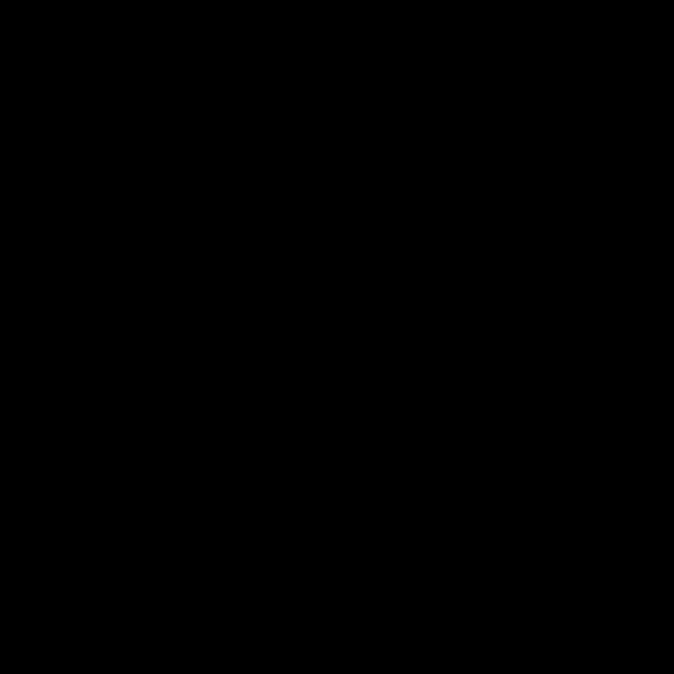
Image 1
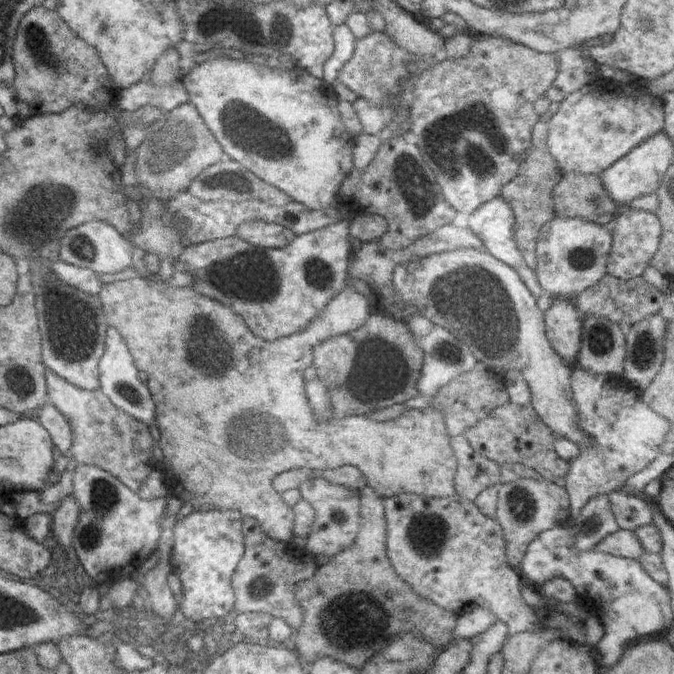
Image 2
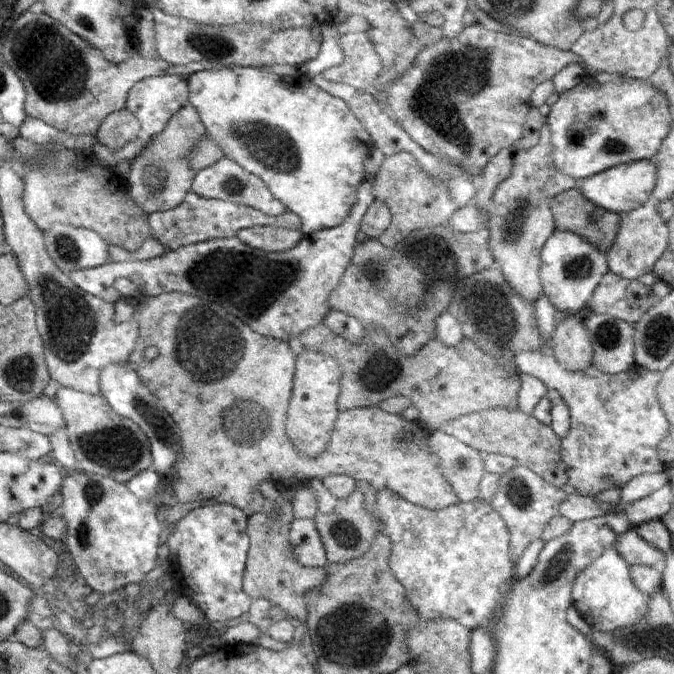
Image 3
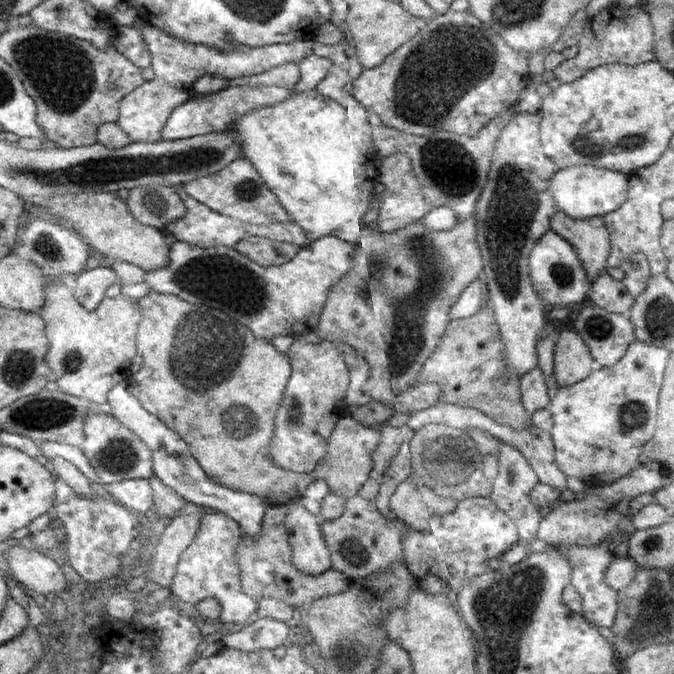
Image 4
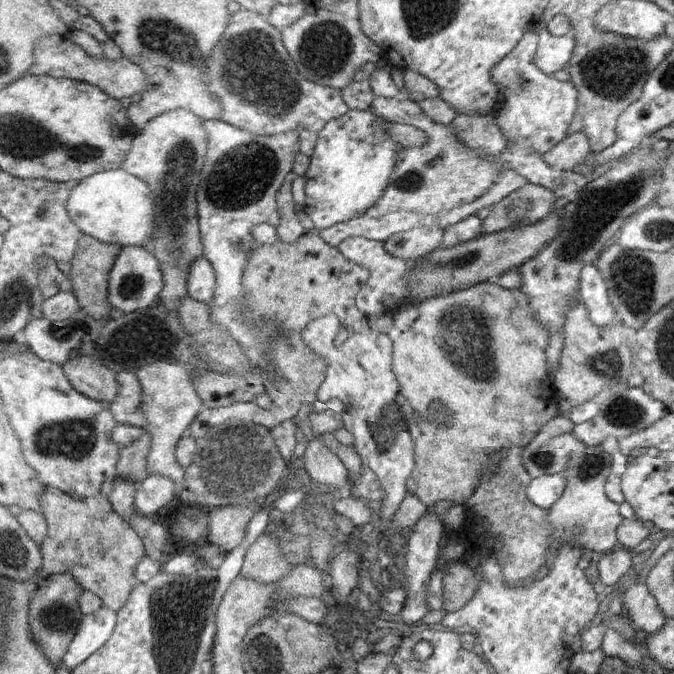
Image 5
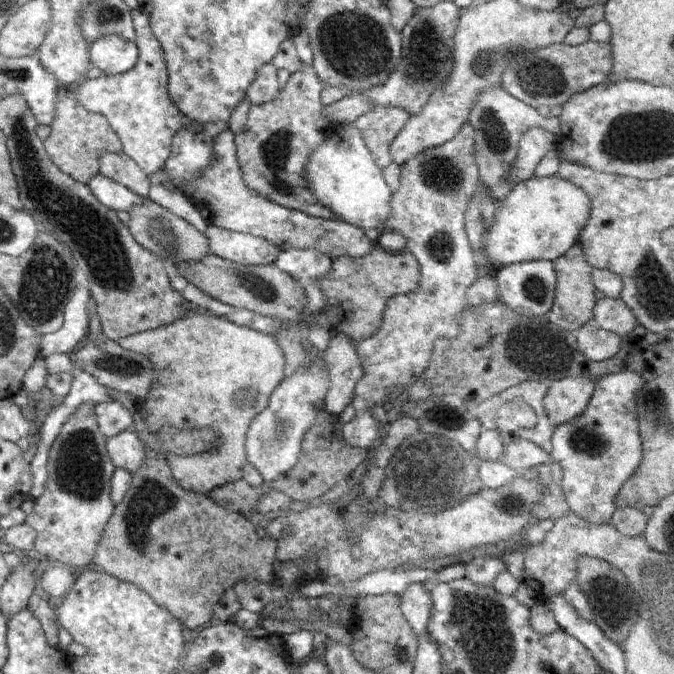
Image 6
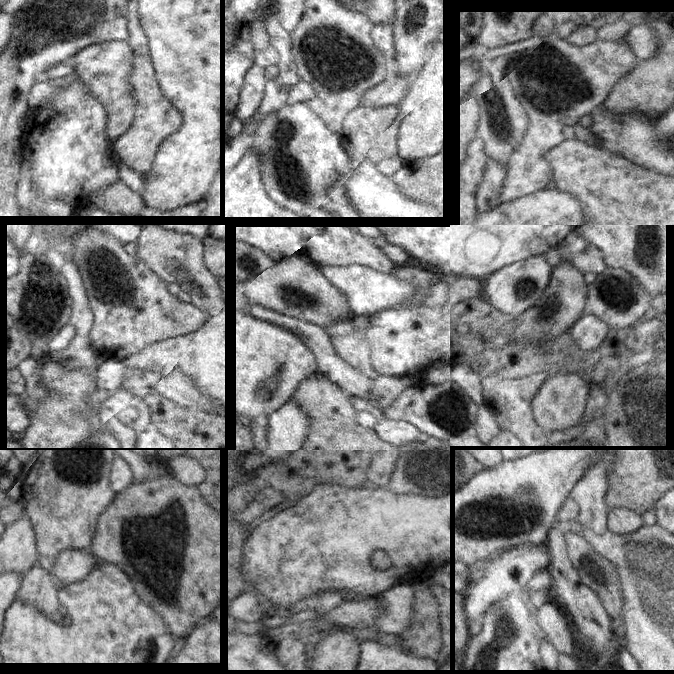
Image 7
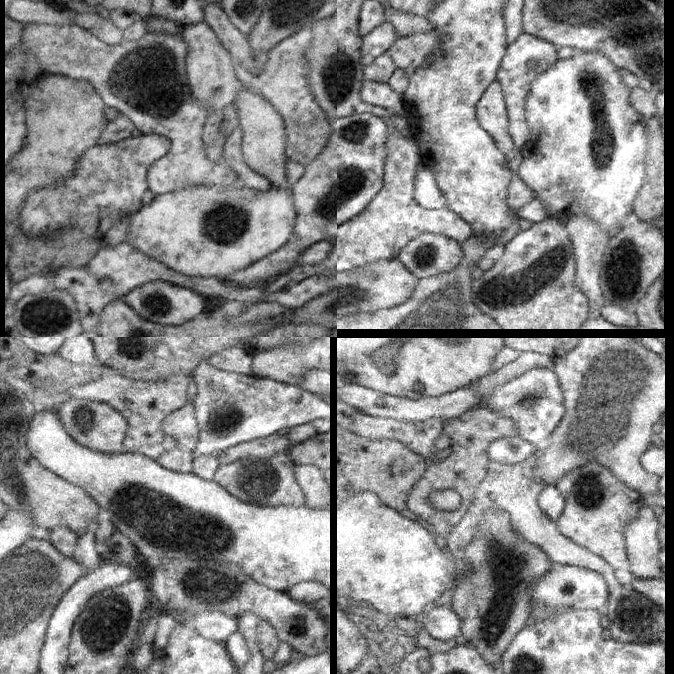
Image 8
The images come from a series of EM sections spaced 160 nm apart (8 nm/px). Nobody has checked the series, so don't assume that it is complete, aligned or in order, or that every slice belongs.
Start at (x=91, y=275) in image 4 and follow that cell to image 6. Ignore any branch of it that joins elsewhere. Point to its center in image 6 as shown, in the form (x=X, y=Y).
(x=76, y=319)

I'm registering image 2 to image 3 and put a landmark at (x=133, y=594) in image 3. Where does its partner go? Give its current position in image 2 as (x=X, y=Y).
(x=130, y=596)

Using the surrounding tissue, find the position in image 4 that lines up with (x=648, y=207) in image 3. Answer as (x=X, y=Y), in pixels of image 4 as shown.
(x=647, y=200)

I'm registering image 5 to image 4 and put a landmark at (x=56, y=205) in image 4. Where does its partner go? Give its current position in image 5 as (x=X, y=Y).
(x=625, y=196)

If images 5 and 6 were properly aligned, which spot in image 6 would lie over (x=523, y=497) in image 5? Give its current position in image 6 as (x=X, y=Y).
(x=144, y=493)

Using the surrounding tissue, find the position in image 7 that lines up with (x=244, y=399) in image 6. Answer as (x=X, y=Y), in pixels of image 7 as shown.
(x=261, y=401)

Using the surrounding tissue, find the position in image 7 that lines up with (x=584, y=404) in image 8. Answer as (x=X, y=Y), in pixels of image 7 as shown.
(x=80, y=408)

